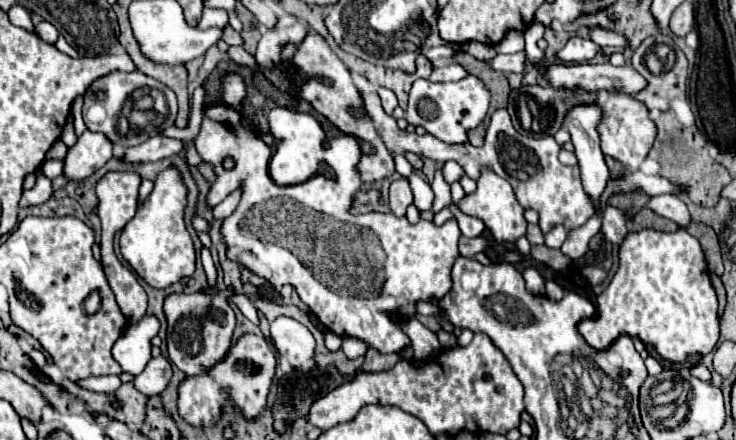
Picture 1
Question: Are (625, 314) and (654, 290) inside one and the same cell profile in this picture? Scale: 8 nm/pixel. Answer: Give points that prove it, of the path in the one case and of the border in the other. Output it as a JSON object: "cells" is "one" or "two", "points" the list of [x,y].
{"cells":"one","points":[[633,291]]}

